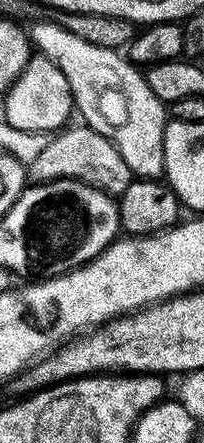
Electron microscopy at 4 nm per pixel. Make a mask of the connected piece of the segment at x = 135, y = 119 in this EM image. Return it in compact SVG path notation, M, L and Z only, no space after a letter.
M50 20L31 27L29 34L33 47L59 67L68 80L73 107L78 116L82 115L81 123L108 138L120 150L120 158L128 162L128 170L135 177L144 180L161 177L165 170L164 132L168 108L152 94L143 69L127 60L121 51L113 52L102 44L93 44L72 29Z

